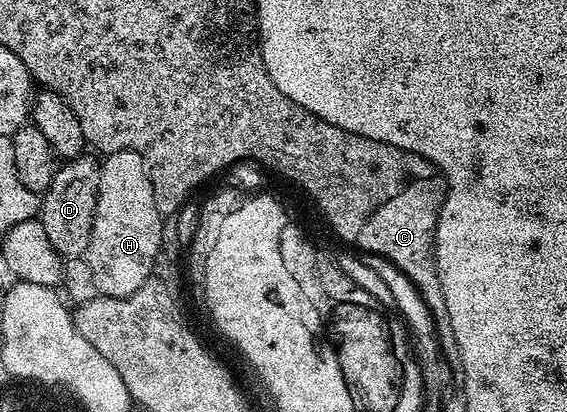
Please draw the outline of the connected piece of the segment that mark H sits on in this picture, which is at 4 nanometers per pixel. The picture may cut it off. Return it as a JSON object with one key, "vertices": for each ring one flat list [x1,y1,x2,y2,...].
{"vertices":[[129,149,109,153,103,160,99,162,100,182,98,183,97,205,93,213,92,233,89,235,86,259,90,263,90,271,94,271,94,283,98,283,103,296,125,297,153,276,152,267,158,261,152,256,155,210,152,205,151,190,148,189,152,176,148,173,144,160]]}

